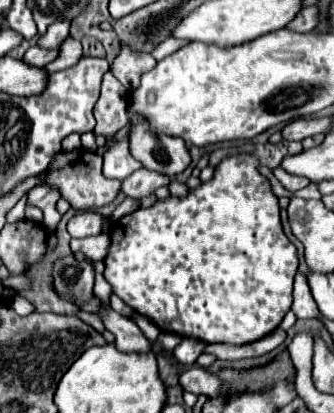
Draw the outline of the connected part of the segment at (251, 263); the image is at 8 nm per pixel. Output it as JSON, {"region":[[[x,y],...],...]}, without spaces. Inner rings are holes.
{"region":[[[248,153],[230,155],[216,165],[214,177],[210,181],[200,183],[196,189],[190,189],[186,197],[170,195],[166,199],[158,199],[150,207],[140,207],[138,211],[122,217],[120,221],[114,221],[110,229],[110,247],[104,257],[104,265],[106,265],[104,277],[112,285],[112,291],[136,313],[146,315],[160,331],[176,333],[180,337],[198,339],[202,343],[230,343],[230,345],[248,345],[268,337],[282,323],[284,315],[292,307],[292,285],[294,285],[294,275],[298,271],[298,253],[296,253],[296,247],[290,243],[290,239],[282,231],[282,223],[278,215],[280,211],[278,197],[272,193],[268,179],[260,175],[258,167],[260,167],[260,161],[254,155],[248,155]]]}

